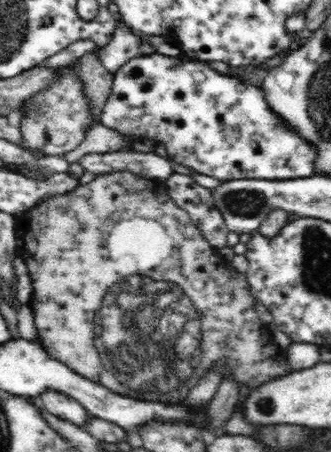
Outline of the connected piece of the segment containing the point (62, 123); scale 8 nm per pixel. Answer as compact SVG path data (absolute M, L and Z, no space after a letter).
M70 65L60 68L58 79L47 90L24 101L22 108L26 108L22 110L20 123L24 147L28 151L40 151L46 156L63 156L66 152L76 150L84 142L86 132L92 128L94 122L78 69Z

